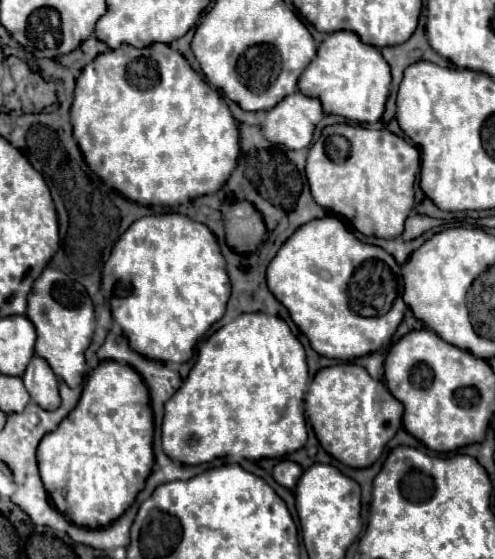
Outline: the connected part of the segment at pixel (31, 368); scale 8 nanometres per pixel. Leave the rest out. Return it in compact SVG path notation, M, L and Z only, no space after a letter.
M41 356L31 358L31 362L23 374L23 382L25 382L27 392L31 394L31 400L35 404L39 404L41 408L55 410L61 404L57 376L45 358L41 358Z

